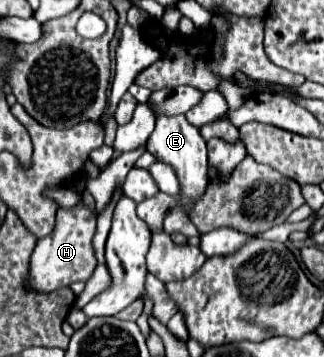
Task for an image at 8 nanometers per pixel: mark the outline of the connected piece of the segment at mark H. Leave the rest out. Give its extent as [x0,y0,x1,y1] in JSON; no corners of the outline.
[31,203,97,291]

